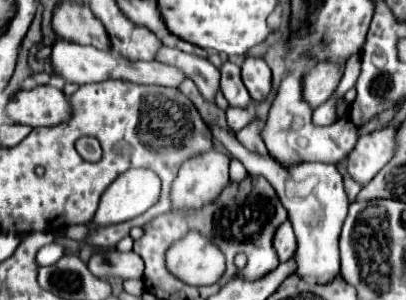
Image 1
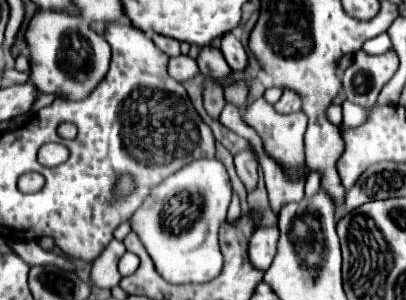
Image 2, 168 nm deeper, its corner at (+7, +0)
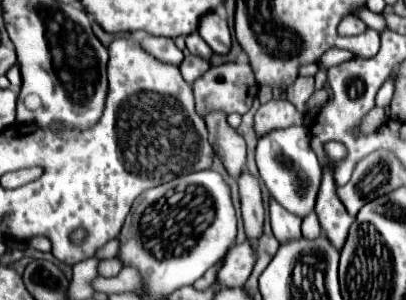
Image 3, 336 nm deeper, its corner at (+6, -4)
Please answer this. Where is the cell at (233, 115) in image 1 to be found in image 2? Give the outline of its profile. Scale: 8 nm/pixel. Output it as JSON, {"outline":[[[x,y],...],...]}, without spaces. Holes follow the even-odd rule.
{"outline":[[[260,97],[254,103],[246,105],[246,111],[242,109],[242,117],[260,135],[264,153],[268,153],[278,165],[282,165],[282,169],[284,169],[284,173],[288,173],[288,177],[302,179],[302,181],[308,179],[310,171],[306,167],[306,157],[304,157],[304,131],[308,125],[308,118],[304,111],[290,113],[290,115],[278,115],[272,109],[272,105],[264,97]]]}

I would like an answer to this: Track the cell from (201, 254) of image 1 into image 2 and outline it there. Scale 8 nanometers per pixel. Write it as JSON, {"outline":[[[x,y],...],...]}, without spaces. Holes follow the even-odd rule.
{"outline":[[[198,159],[156,185],[132,215],[130,225],[168,283],[206,283],[222,271],[218,231],[230,201],[232,185],[226,167],[218,159]]]}

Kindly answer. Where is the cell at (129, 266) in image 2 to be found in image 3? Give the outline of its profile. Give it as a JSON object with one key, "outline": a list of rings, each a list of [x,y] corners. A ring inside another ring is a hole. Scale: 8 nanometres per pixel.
{"outline":[[[117,257],[105,259],[99,263],[99,273],[103,277],[115,277],[121,271],[121,261]]]}

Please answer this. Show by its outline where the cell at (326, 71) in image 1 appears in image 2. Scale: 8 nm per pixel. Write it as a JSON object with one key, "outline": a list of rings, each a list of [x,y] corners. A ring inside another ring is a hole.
{"outline":[[[284,89],[280,101],[274,105],[274,109],[276,109],[276,113],[294,113],[294,111],[302,109],[302,101],[294,91]]]}

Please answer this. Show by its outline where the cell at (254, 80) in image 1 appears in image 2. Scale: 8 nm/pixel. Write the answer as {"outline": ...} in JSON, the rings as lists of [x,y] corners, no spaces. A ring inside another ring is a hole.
{"outline":[[[226,33],[226,37],[220,39],[220,51],[226,59],[226,63],[230,65],[230,69],[240,71],[246,67],[246,51],[242,47],[242,43],[234,37],[234,33]]]}

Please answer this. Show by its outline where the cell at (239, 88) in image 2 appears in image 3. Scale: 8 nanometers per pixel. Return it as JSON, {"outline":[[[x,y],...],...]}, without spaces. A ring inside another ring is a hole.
{"outline":[[[237,61],[237,63],[223,63],[219,67],[209,69],[203,77],[199,77],[193,83],[193,93],[195,93],[195,109],[201,117],[213,109],[221,109],[225,113],[247,113],[253,105],[253,97],[257,91],[257,81],[253,77],[251,65]]]}

